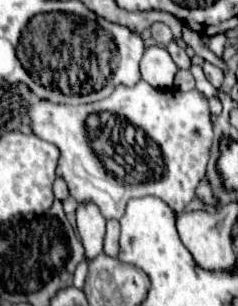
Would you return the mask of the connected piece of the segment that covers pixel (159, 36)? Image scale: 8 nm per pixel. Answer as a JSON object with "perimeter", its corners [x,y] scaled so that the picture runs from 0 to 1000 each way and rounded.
{"perimeter":[[[651,72],[651,78],[634,85],[634,111],[643,111],[643,131],[651,131],[660,144],[676,144],[676,150],[702,150],[702,144],[727,131],[718,98],[710,98],[685,72]]]}

